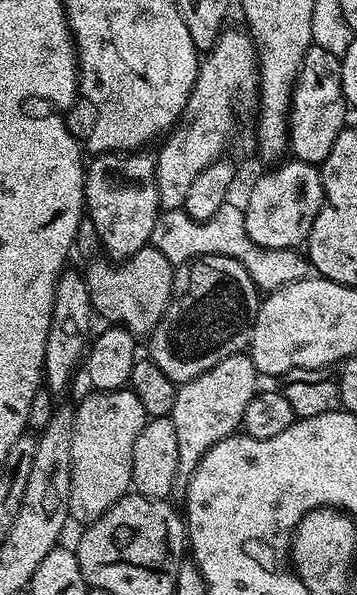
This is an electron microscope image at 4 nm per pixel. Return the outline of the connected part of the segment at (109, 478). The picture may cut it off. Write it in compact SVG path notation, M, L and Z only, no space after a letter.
M129 387L115 392L91 391L89 395L82 401L77 401L72 430L72 478L68 494L68 510L70 520L79 526L96 523L121 496L131 491L132 446L136 446L136 438L140 438L140 430L148 419L144 406L140 406L140 398L136 398L136 394L131 392Z

